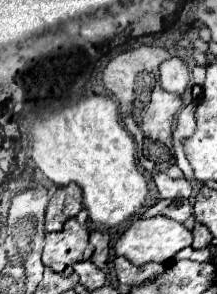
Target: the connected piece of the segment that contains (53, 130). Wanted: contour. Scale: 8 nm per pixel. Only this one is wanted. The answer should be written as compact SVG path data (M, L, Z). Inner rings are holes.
M107 95L87 97L37 121L31 127L31 159L41 169L41 173L55 185L67 185L73 181L83 189L83 207L87 209L93 227L115 229L121 223L129 221L135 213L139 215L145 207L147 183L135 163L135 141L119 121L117 103Z

